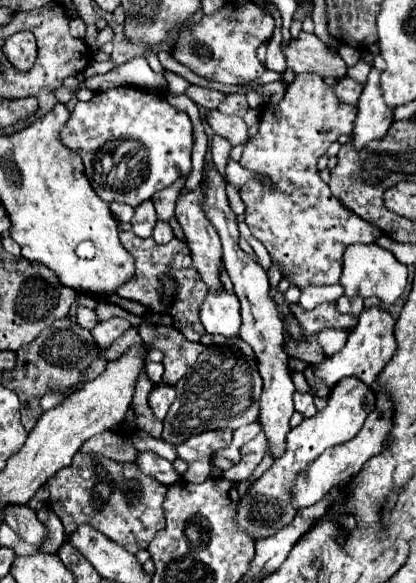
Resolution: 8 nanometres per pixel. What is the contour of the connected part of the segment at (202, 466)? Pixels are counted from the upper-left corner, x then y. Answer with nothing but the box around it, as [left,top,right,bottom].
[177,428,233,482]

